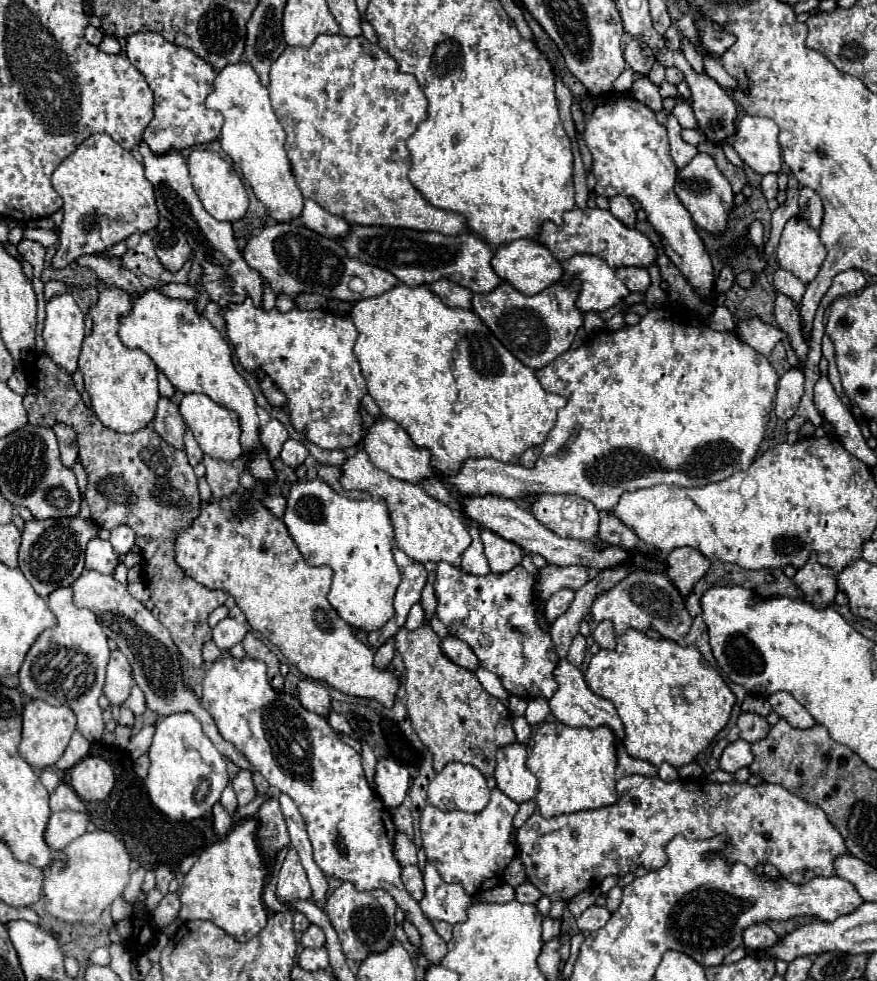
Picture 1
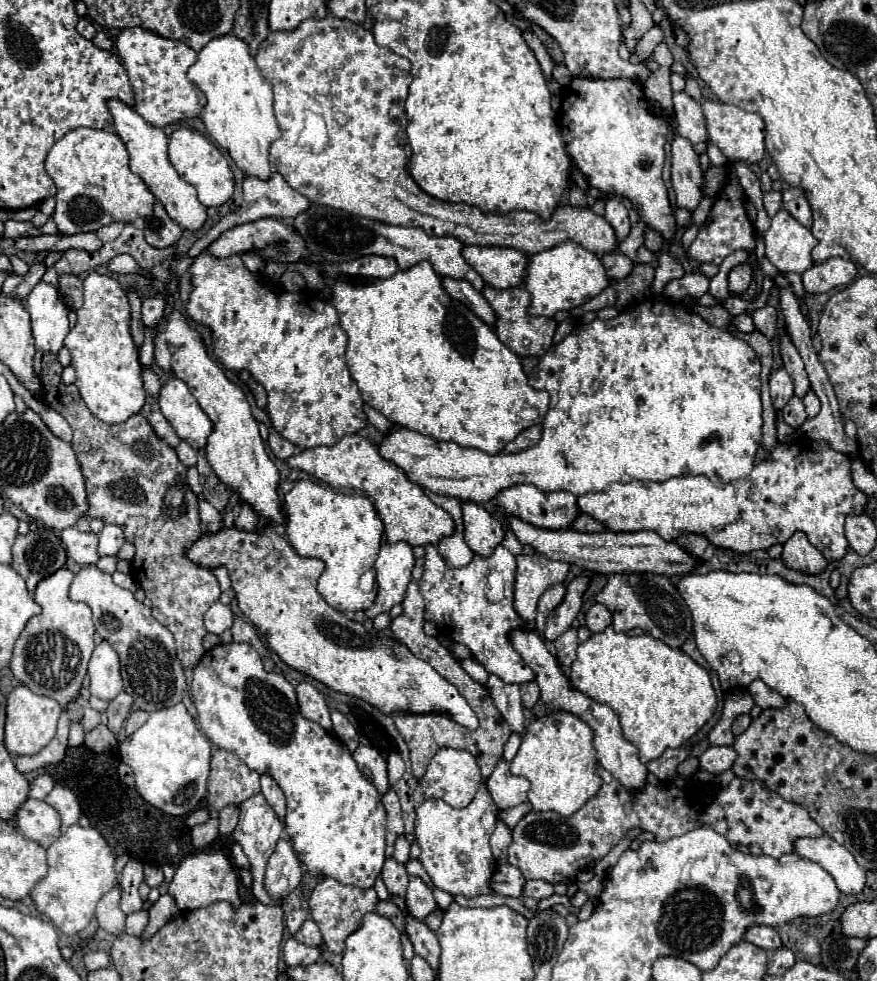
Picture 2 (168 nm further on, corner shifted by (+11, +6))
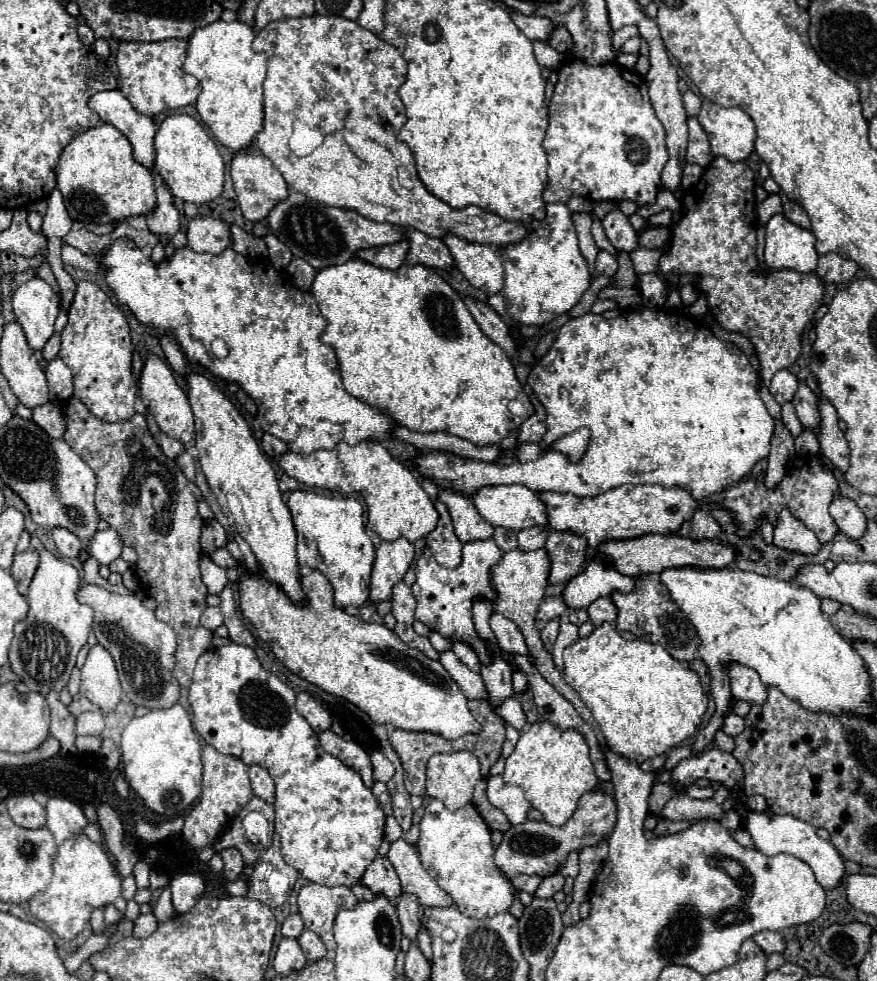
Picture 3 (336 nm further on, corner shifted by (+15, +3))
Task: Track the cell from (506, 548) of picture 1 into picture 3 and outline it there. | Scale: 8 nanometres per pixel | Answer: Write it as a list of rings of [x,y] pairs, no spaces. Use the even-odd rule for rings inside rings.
[[[440,490],[438,498],[448,506],[456,536],[458,536],[458,540],[462,544],[492,538],[494,526],[488,524],[478,514],[478,510],[476,510],[476,506],[474,506],[474,502],[470,498],[466,498],[464,494],[452,492],[452,490]]]

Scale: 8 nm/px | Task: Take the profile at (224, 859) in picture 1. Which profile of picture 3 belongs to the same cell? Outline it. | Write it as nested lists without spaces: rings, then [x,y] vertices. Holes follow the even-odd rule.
[[[186,872],[178,874],[170,880],[170,890],[172,890],[172,904],[178,914],[190,912],[194,908],[194,902],[202,898],[206,888],[206,880],[200,872]]]

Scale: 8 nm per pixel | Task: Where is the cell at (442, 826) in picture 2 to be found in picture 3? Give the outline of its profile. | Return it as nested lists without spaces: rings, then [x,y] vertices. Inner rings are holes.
[[[430,800],[420,820],[418,854],[424,870],[448,892],[464,916],[488,918],[510,910],[514,888],[494,864],[494,848],[490,844],[490,828],[478,810],[468,804],[450,812],[440,800]]]

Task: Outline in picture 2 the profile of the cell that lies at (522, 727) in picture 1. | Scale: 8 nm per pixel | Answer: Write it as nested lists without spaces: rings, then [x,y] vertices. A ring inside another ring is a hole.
[[[516,733],[510,735],[510,739],[508,739],[506,747],[504,747],[504,755],[502,755],[506,761],[512,761],[512,757],[516,755],[516,751],[518,751],[518,747],[520,747],[520,741],[522,741],[520,735],[516,735]]]

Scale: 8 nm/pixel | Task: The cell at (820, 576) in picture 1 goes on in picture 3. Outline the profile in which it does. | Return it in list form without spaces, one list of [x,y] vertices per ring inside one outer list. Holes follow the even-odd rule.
[[[782,512],[780,520],[774,528],[774,546],[790,550],[790,552],[800,552],[800,554],[818,554],[820,542],[812,530],[806,530],[800,520],[796,520],[790,512]]]

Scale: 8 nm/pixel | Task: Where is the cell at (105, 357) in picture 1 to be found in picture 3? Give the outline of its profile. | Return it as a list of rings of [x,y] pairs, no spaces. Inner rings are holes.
[[[78,282],[74,302],[68,312],[68,324],[62,330],[62,350],[58,358],[64,360],[64,364],[72,370],[74,374],[74,396],[80,398],[88,410],[104,420],[104,422],[124,422],[134,416],[134,402],[136,402],[136,382],[132,376],[132,342],[130,342],[130,328],[126,322],[124,312],[120,306],[116,306],[108,294],[94,282]]]

